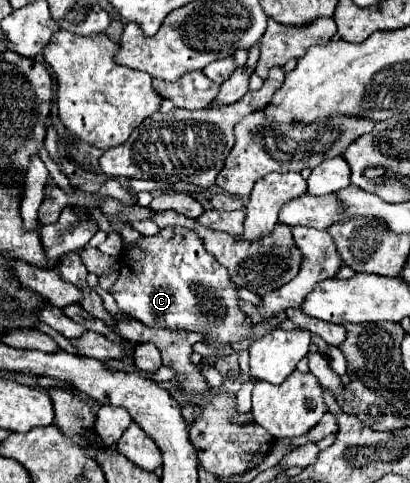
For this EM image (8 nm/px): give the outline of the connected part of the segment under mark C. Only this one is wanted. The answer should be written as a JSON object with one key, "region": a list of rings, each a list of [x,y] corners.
{"region":[[[181,226],[163,228],[159,234],[143,238],[141,248],[145,250],[141,260],[121,256],[119,280],[111,288],[117,306],[125,314],[153,328],[199,332],[207,342],[233,344],[255,334],[237,306],[239,296],[227,268],[203,248],[195,232]]]}

